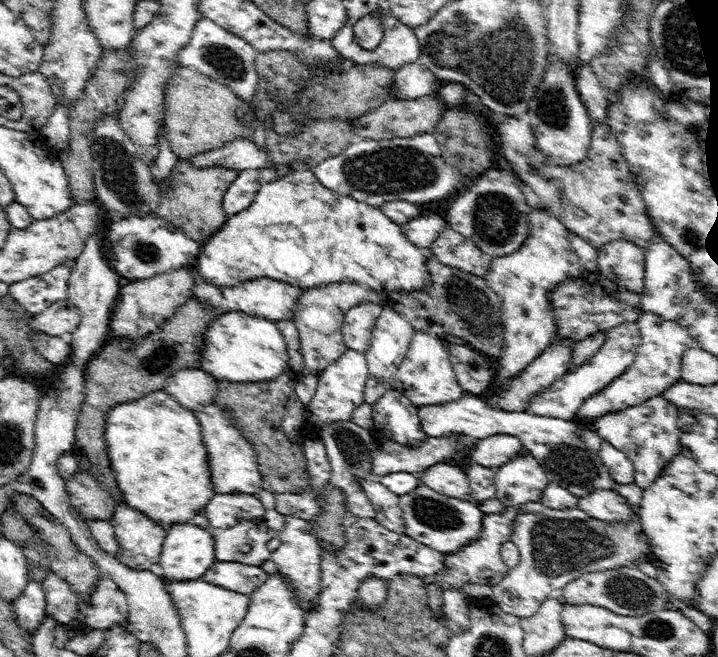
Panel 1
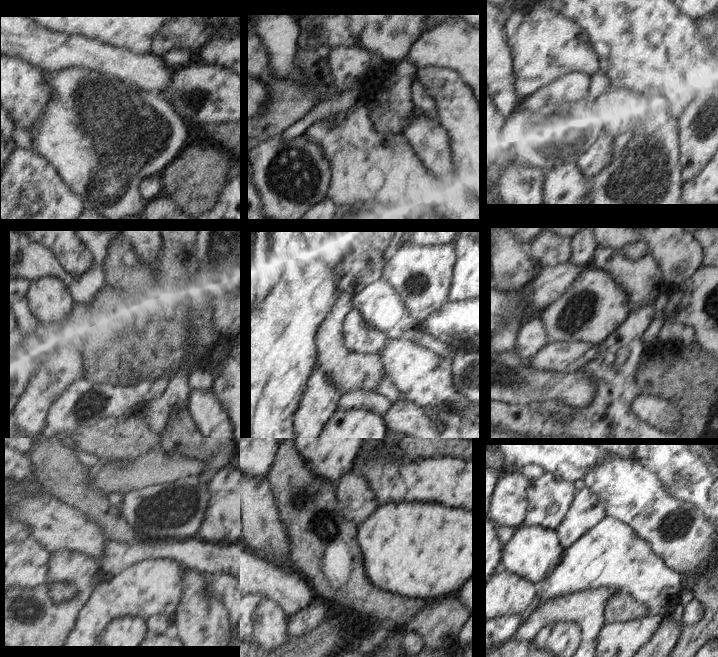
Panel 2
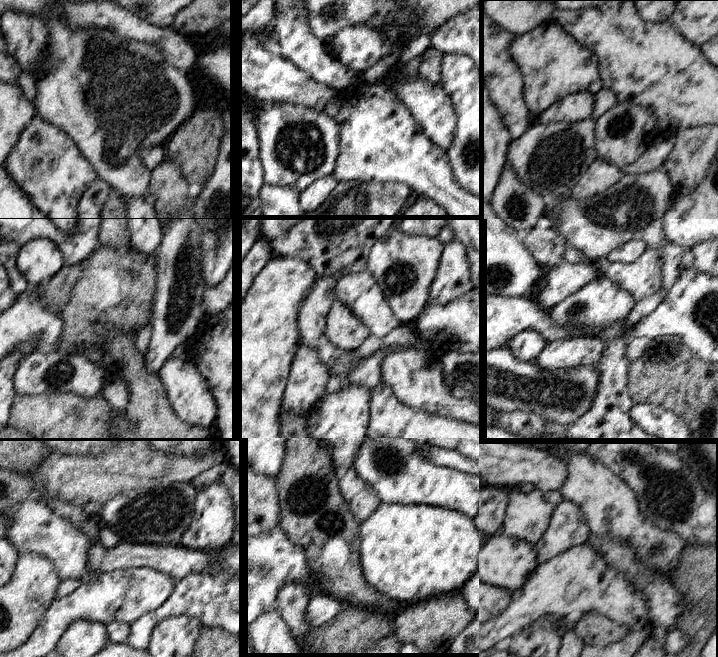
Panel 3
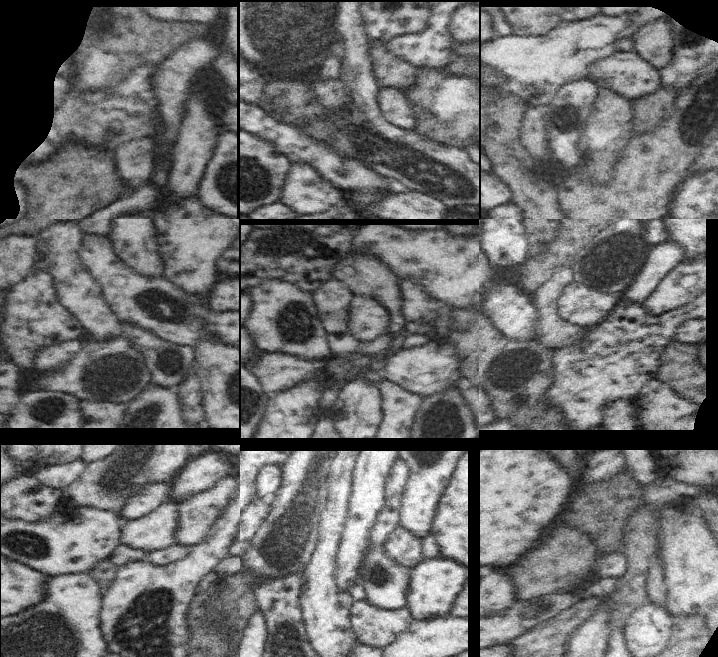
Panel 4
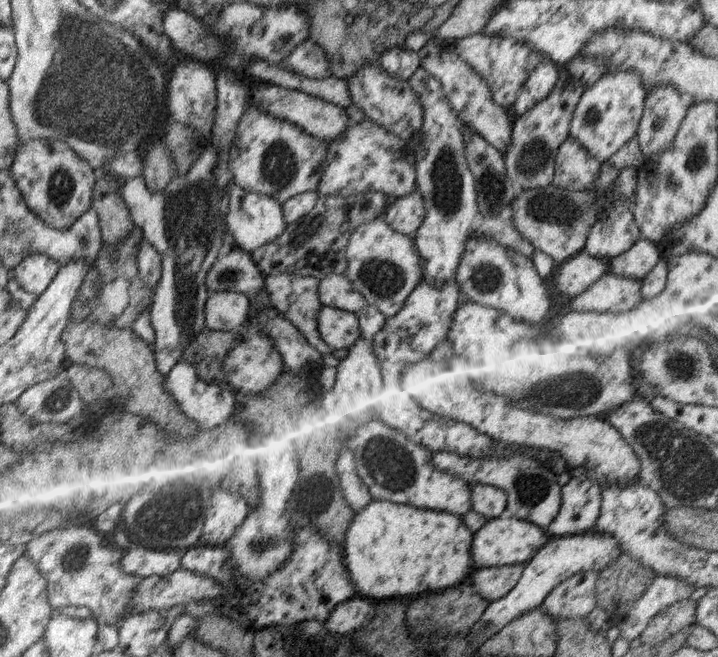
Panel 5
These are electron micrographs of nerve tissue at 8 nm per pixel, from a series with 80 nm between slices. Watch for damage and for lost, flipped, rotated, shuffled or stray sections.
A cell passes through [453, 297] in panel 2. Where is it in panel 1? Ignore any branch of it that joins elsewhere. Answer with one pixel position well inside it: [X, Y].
[568, 464]

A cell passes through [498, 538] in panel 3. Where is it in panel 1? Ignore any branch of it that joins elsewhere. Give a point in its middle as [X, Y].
[187, 553]

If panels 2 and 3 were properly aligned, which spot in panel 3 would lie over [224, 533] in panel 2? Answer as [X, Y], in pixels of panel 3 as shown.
[204, 544]

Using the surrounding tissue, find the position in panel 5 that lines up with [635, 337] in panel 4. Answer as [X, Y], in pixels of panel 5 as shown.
[222, 590]

